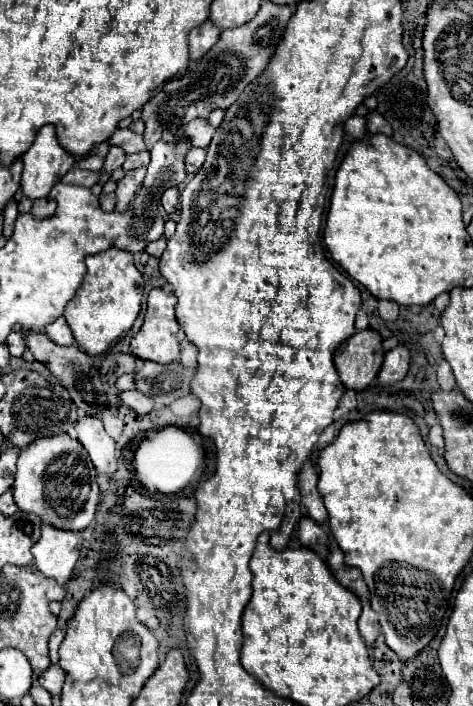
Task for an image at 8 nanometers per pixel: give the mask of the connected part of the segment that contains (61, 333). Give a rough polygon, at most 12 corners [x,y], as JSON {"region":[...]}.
{"region":[[64,316],[44,328],[60,346],[76,344]]}

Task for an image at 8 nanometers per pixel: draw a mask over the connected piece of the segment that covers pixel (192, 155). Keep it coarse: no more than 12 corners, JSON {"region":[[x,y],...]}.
{"region":[[190,148],[184,158],[186,172],[202,168],[206,150]]}

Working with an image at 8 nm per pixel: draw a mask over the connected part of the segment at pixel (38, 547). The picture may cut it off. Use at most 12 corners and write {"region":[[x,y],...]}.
{"region":[[42,524],[36,568],[64,586],[80,558],[80,532]]}

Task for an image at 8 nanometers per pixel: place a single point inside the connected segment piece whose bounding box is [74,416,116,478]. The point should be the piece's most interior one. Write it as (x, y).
(99, 444)

